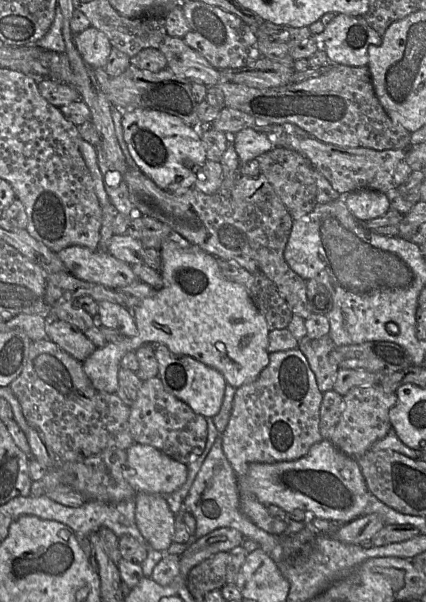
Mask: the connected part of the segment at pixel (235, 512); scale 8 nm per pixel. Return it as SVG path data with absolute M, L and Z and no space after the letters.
M218 436L210 452L205 458L188 495L184 500L185 508L192 513L196 520L196 529L187 543L173 542L164 554L176 554L181 557L183 552L198 538L218 528L234 528L240 531L245 539L257 542L275 562L285 560L282 552L282 536L270 534L256 526L241 510L237 476L223 452L221 439Z

